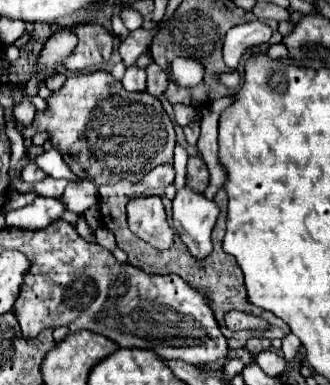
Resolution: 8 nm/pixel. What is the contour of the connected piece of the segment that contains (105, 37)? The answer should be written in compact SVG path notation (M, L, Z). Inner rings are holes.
M78 25L74 27L78 45L74 53L64 61L68 71L82 71L96 63L102 63L112 53L112 35L102 25Z

